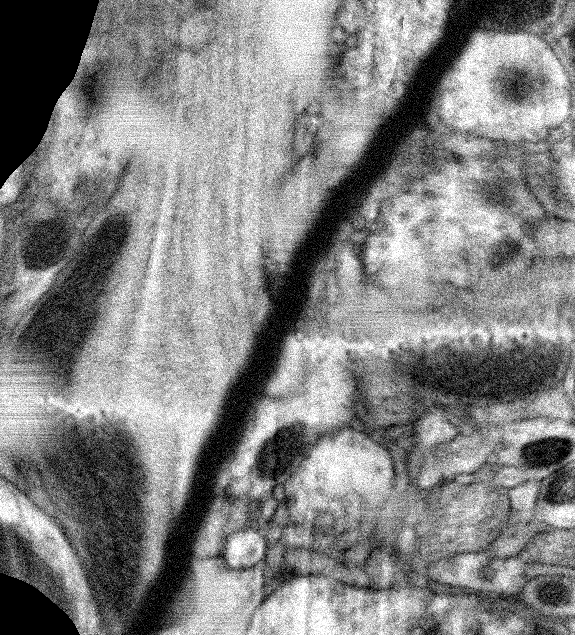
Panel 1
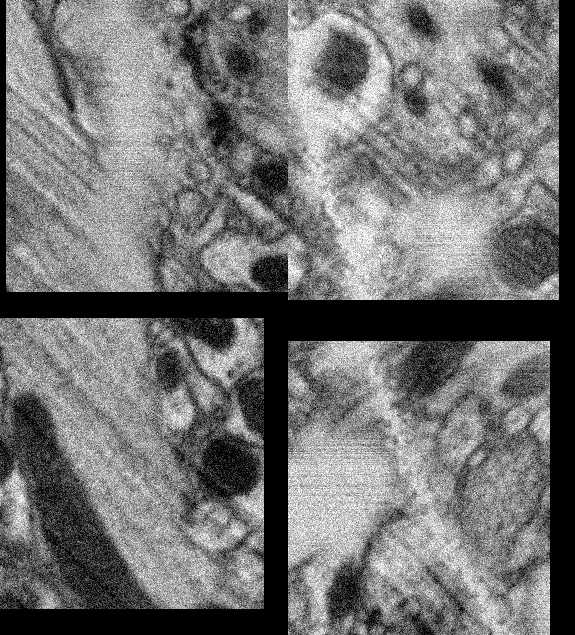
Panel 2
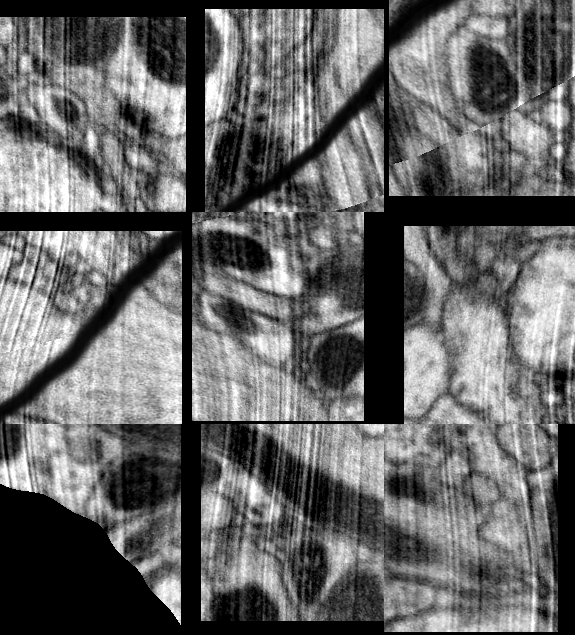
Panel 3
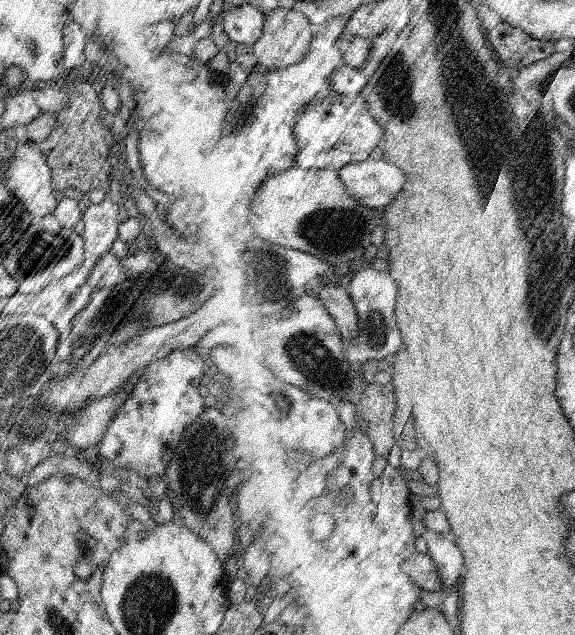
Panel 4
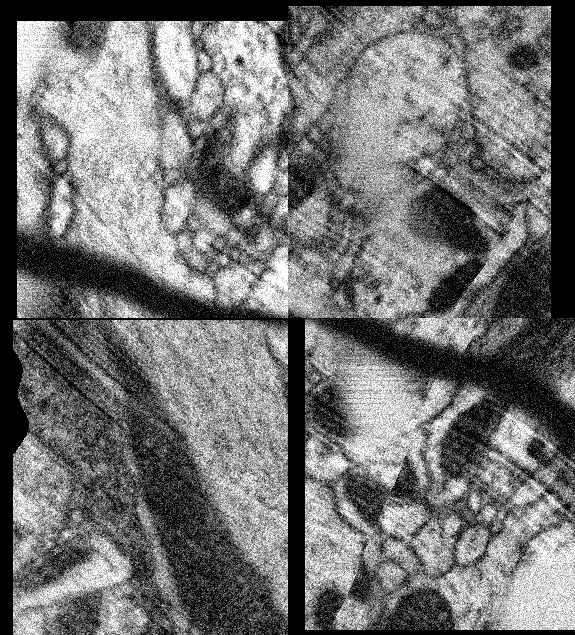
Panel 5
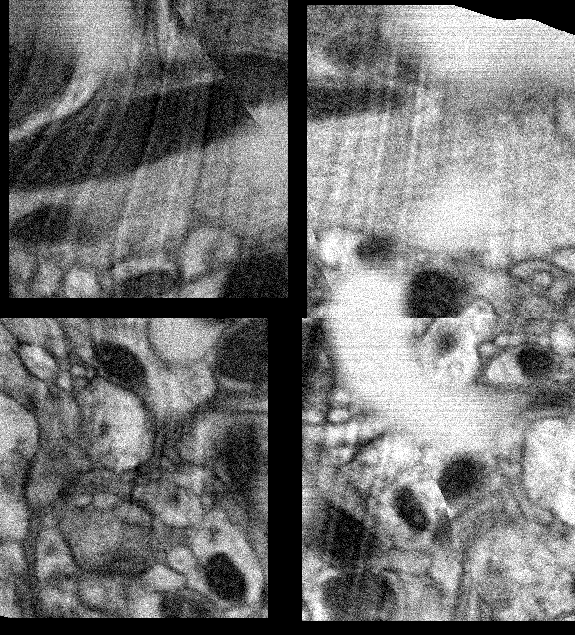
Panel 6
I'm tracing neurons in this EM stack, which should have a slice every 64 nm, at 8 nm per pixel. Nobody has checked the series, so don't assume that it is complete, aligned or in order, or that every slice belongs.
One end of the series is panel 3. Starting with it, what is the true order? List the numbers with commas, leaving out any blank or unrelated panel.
3, 4, 2, 1, 6, 5

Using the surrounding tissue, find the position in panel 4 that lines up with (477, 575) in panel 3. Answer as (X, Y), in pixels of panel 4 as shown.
(452, 13)

